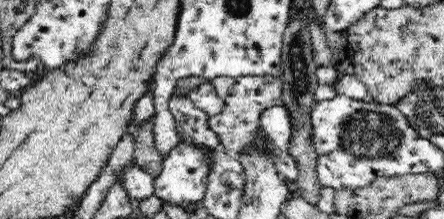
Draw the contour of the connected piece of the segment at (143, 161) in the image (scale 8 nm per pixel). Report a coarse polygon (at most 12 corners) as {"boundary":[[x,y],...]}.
{"boundary":[[154,116],[134,128],[134,163],[154,178],[164,158],[155,147]]}

